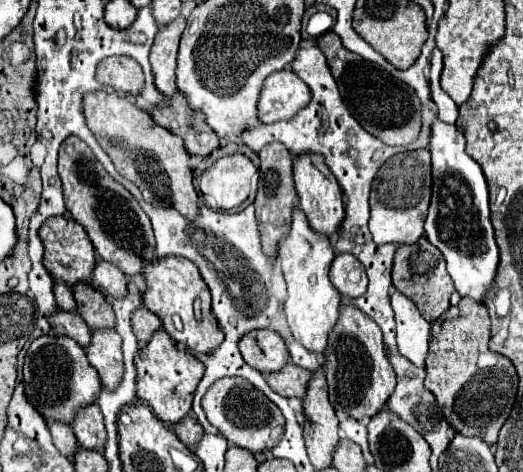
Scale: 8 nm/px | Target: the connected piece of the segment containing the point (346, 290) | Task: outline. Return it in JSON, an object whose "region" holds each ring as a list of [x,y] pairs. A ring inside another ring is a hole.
{"region":[[[337,254],[331,264],[329,278],[333,286],[351,300],[367,290],[367,274],[363,270],[363,264],[353,254]]]}

